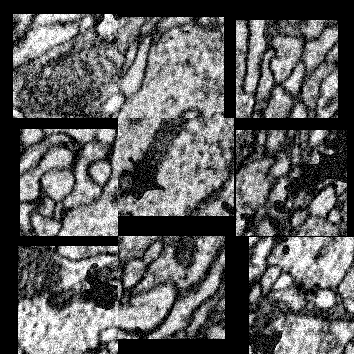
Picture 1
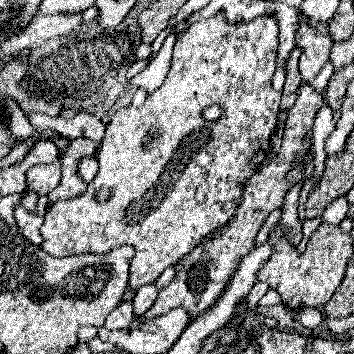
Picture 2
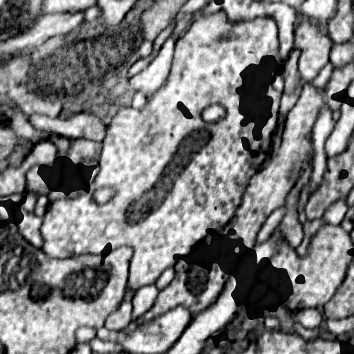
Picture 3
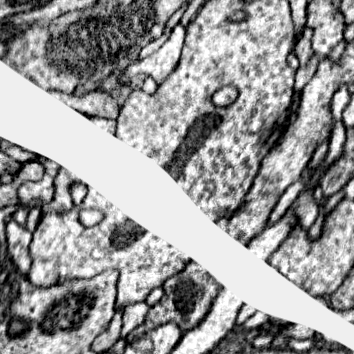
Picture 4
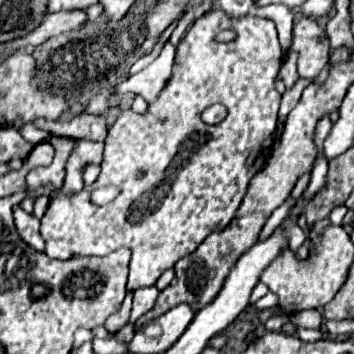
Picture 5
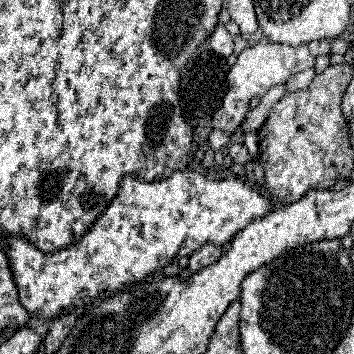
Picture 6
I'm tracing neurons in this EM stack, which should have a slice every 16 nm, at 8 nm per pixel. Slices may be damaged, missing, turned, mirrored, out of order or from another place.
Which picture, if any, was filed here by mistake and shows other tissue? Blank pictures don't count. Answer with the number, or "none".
6

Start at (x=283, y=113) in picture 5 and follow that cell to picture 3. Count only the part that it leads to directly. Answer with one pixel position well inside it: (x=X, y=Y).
(x=288, y=102)

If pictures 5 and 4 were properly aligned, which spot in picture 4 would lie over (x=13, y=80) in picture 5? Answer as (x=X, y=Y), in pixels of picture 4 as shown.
(x=30, y=52)

